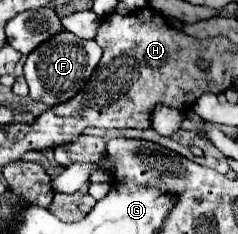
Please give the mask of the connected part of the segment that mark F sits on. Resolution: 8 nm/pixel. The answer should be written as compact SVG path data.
M68 30L56 34L56 38L46 40L32 54L28 54L24 62L24 78L30 86L30 98L36 102L44 102L48 106L56 106L74 98L88 82L100 58L102 48L94 40L80 40Z

